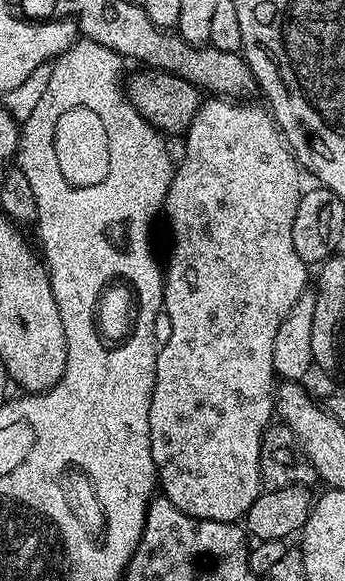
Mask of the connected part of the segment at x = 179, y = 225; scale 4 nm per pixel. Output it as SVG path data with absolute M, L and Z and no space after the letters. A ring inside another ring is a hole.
M215 95L212 101L204 100L200 104L193 123L185 134L187 142L183 145L183 158L178 158L171 174L169 191L165 202L165 217L171 228L171 258L165 261L163 278L163 307L171 320L171 330L167 333L167 342L158 346L155 354L155 386L149 407L149 431L151 432L151 454L161 486L162 496L169 498L185 515L199 521L233 521L246 518L249 507L259 498L263 489L261 479L261 443L263 432L272 424L277 404L277 378L273 367L273 339L277 339L277 327L285 323L285 315L301 299L308 288L307 273L309 267L297 255L293 248L293 219L297 216L297 203L301 196L299 173L301 166L295 160L287 142L275 123L275 118L262 104L246 105L243 99L228 99Z

